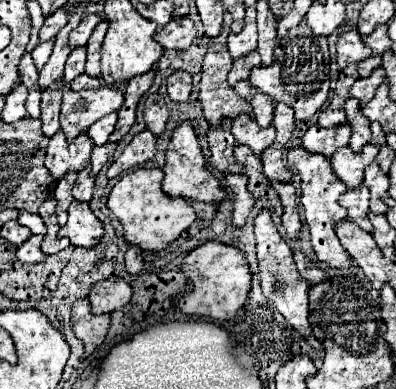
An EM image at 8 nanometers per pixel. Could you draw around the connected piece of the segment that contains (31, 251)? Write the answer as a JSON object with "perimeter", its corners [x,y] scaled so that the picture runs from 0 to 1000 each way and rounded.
{"perimeter":[[[81,602],[61,627],[51,627],[51,638],[40,643],[40,663],[61,679],[86,679],[86,674],[116,668],[116,653],[101,643],[101,627],[106,627],[106,607]]]}

